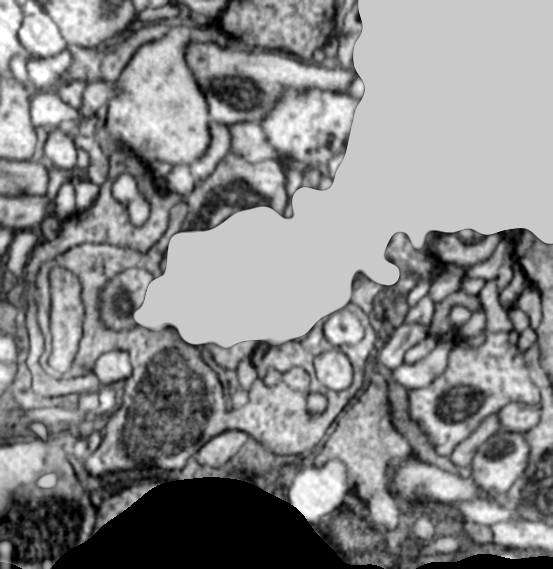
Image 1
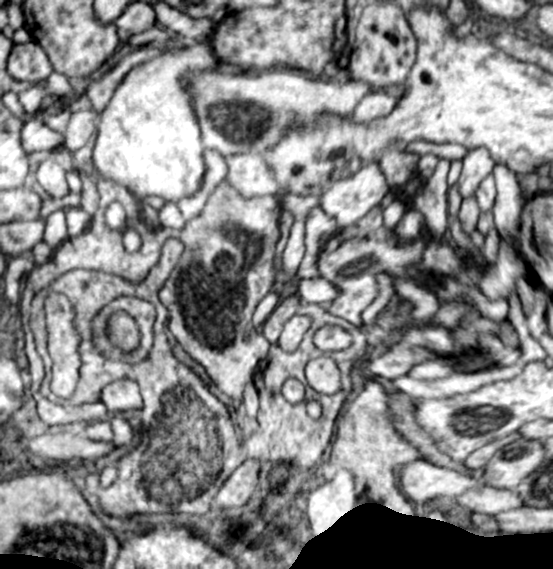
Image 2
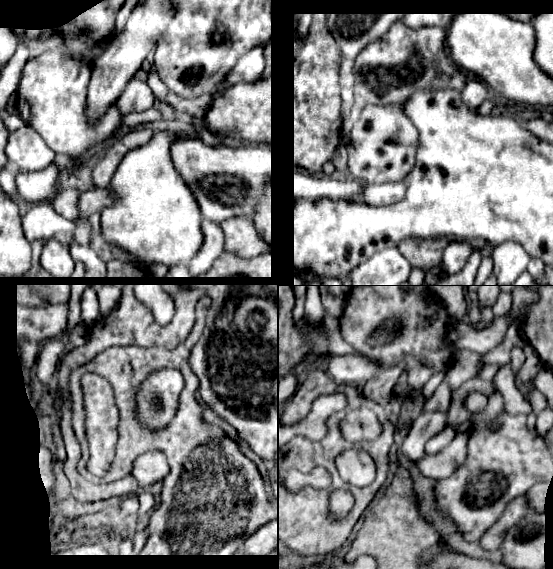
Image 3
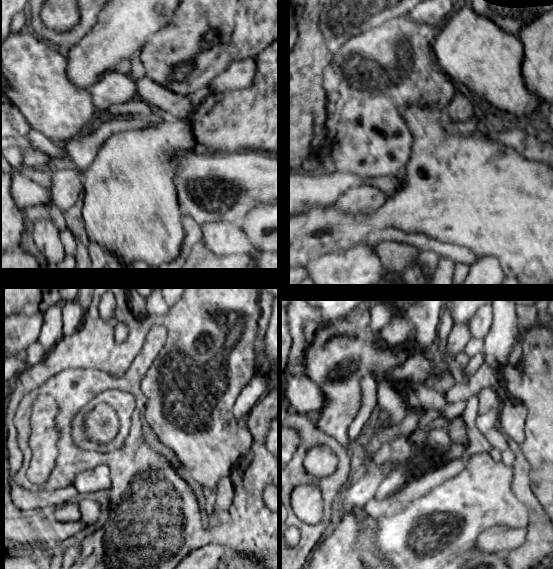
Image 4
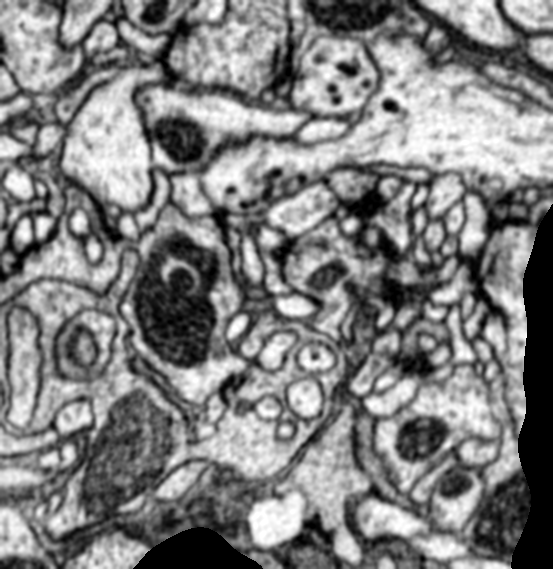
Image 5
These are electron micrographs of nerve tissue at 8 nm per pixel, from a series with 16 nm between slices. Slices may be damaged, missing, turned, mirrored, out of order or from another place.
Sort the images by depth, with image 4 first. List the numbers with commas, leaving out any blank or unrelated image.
4, 2, 5, 1, 3

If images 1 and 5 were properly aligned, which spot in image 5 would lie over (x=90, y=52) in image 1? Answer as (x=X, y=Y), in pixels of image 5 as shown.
(x=45, y=97)

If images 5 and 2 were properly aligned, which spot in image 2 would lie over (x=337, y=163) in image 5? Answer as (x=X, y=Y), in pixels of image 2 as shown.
(x=388, y=142)

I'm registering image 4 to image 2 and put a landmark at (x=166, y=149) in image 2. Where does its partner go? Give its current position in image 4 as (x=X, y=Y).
(x=148, y=214)

